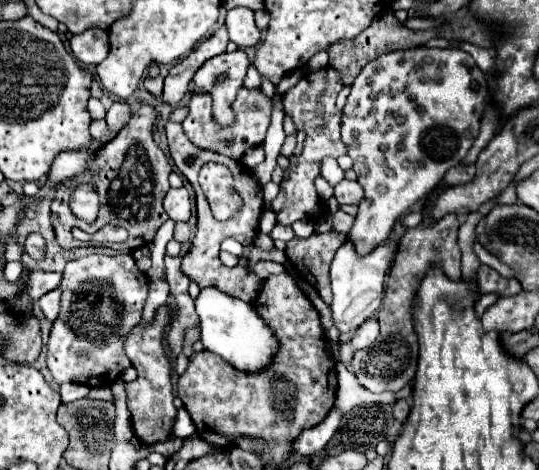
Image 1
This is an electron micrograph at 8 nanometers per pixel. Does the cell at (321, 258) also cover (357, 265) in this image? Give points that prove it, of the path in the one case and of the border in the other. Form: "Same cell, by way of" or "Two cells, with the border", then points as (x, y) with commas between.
Two cells, with the border (330, 305), (332, 302), (330, 267), (333, 258), (337, 253), (337, 250), (339, 250), (339, 248), (344, 243), (346, 243), (348, 239)

